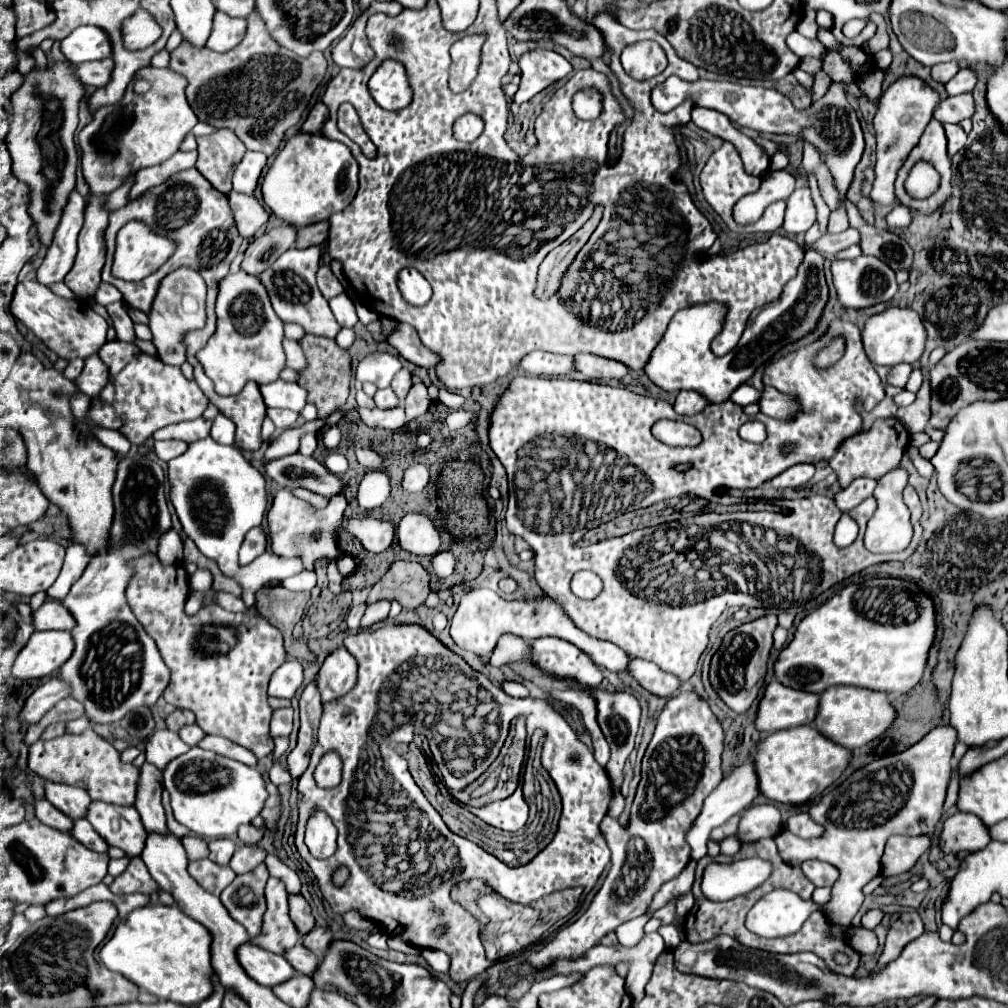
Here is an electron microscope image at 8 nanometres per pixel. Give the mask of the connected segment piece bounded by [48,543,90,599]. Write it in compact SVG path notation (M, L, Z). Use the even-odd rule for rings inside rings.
M74 543L74 545L67 547L62 571L60 571L56 583L48 589L48 595L52 599L64 599L64 595L70 591L74 581L84 573L88 563L90 563L90 553L84 545Z

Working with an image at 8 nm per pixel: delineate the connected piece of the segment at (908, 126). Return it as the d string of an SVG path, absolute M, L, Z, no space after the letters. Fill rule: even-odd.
M904 75L896 79L882 95L878 103L878 113L874 117L874 129L876 129L876 181L874 189L870 193L870 199L880 205L894 205L894 179L898 169L904 165L910 149L918 143L920 135L924 133L928 121L932 119L936 105L940 103L940 93L932 89L928 83L924 83L920 77Z

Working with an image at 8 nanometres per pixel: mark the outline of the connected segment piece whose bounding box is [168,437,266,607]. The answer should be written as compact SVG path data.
M200 439L188 445L188 451L168 463L170 501L184 527L184 533L196 543L200 553L214 559L226 577L234 577L242 585L245 605L255 605L256 591L264 585L264 577L238 563L238 551L246 533L258 527L266 513L266 481L252 467L238 447L218 445L214 439Z

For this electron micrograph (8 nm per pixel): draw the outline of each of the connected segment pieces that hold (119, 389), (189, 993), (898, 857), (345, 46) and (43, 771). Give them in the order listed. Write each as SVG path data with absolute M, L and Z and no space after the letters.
M118 339L108 341L98 355L110 367L112 381L98 397L94 397L88 415L94 425L116 429L134 445L142 445L162 427L202 417L208 407L208 397L194 381L188 381L180 373L180 367L166 365L160 359L142 353L136 345Z
M156 903L140 907L132 911L124 921L120 921L110 941L102 947L100 959L108 969L126 975L126 979L130 979L140 989L156 995L162 1001L174 1001L180 1005L198 1005L214 993L214 981L212 981L214 969L210 965L210 945L212 935L204 925L184 915L176 905L166 907Z
M932 835L890 837L886 843L884 857L882 857L884 875L898 875L898 873L910 871L914 863L920 859L920 855L926 853L930 847L932 847Z
M362 13L354 25L346 31L346 35L338 41L338 45L332 49L332 59L338 67L348 67L348 69L362 69L374 58L374 51L368 45L364 27L370 15Z
M86 729L80 735L66 733L54 741L36 741L30 747L28 769L48 781L82 787L92 799L108 801L114 805L134 805L138 767L122 763L120 753L92 729Z

